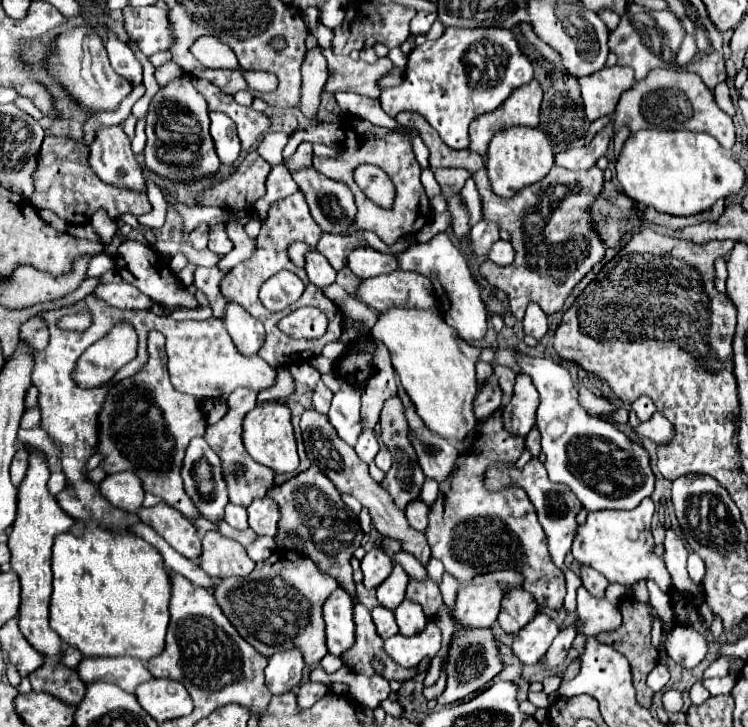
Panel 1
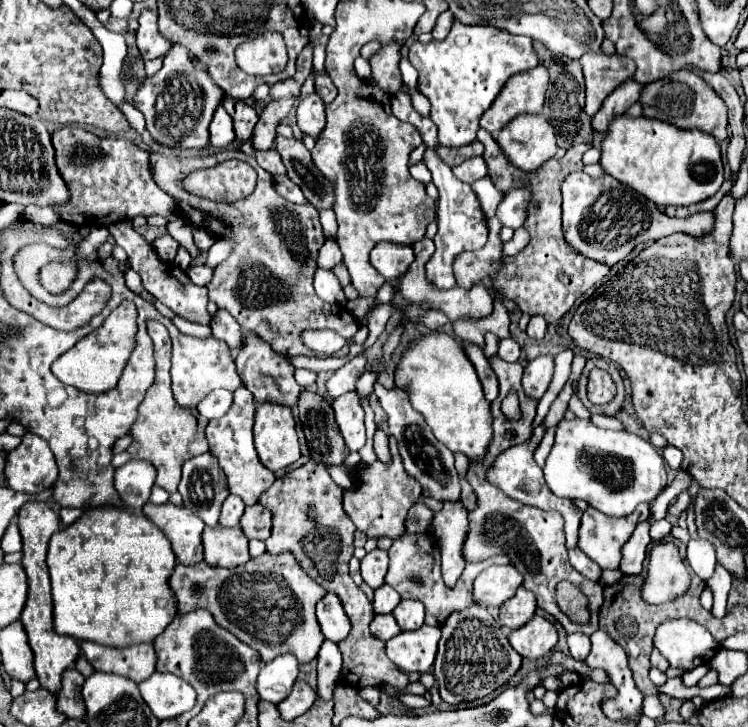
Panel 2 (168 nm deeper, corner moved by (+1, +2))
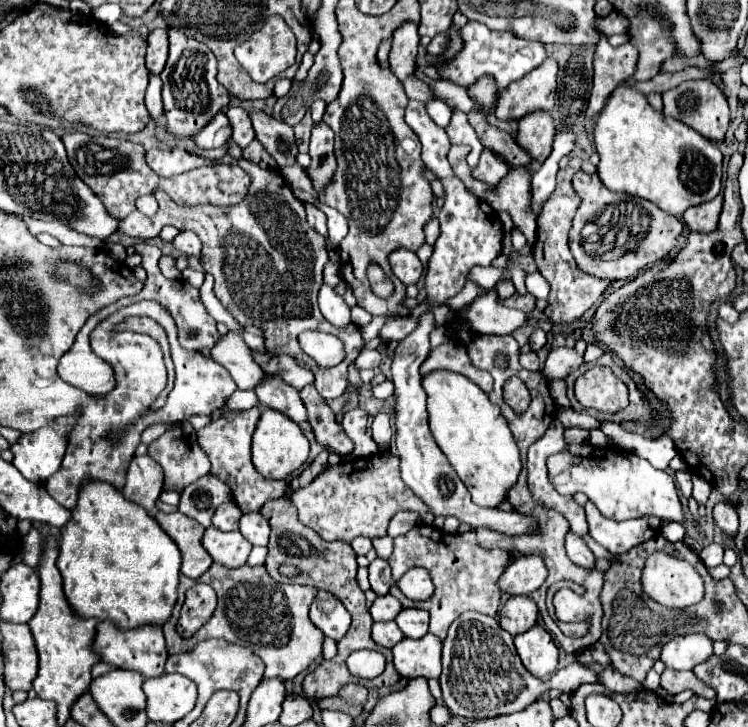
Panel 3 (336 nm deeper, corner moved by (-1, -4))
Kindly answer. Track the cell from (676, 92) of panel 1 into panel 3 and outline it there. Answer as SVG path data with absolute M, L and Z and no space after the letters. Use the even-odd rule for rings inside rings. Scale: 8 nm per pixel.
M710 79L680 83L678 87L662 93L662 99L664 99L662 113L666 117L674 117L674 119L686 123L688 127L692 127L694 131L698 131L700 135L704 135L710 141L716 141L716 143L724 141L724 135L726 135L728 123L730 123L730 109L728 109L724 93Z

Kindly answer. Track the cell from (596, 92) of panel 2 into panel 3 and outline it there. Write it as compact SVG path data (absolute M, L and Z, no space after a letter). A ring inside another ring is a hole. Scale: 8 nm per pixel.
M602 39L596 45L594 87L592 87L592 95L590 95L588 109L586 109L586 115L590 119L602 111L602 107L610 99L612 91L634 75L636 61L638 61L638 51L630 43L612 47L606 39Z

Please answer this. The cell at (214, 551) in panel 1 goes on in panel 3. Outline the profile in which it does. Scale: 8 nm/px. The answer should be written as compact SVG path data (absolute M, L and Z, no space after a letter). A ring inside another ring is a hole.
M216 527L206 529L202 537L202 545L214 563L222 563L224 567L230 567L230 569L246 565L248 555L252 551L252 545L246 543L246 539L242 539L240 531L224 533L224 531L218 531Z

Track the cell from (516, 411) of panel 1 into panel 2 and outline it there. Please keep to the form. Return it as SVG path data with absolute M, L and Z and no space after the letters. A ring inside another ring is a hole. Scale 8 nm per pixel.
M540 355L536 359L532 359L528 363L528 367L524 369L524 377L522 377L522 385L524 385L524 391L530 395L530 397L536 397L540 399L550 381L552 381L552 375L554 375L554 355Z

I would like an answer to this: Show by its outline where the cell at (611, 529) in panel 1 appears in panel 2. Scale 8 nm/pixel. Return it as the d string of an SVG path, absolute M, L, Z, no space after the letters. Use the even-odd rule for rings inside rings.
M638 505L628 517L608 517L592 507L582 515L578 547L602 569L618 569L620 549L634 527L650 517L650 505Z

